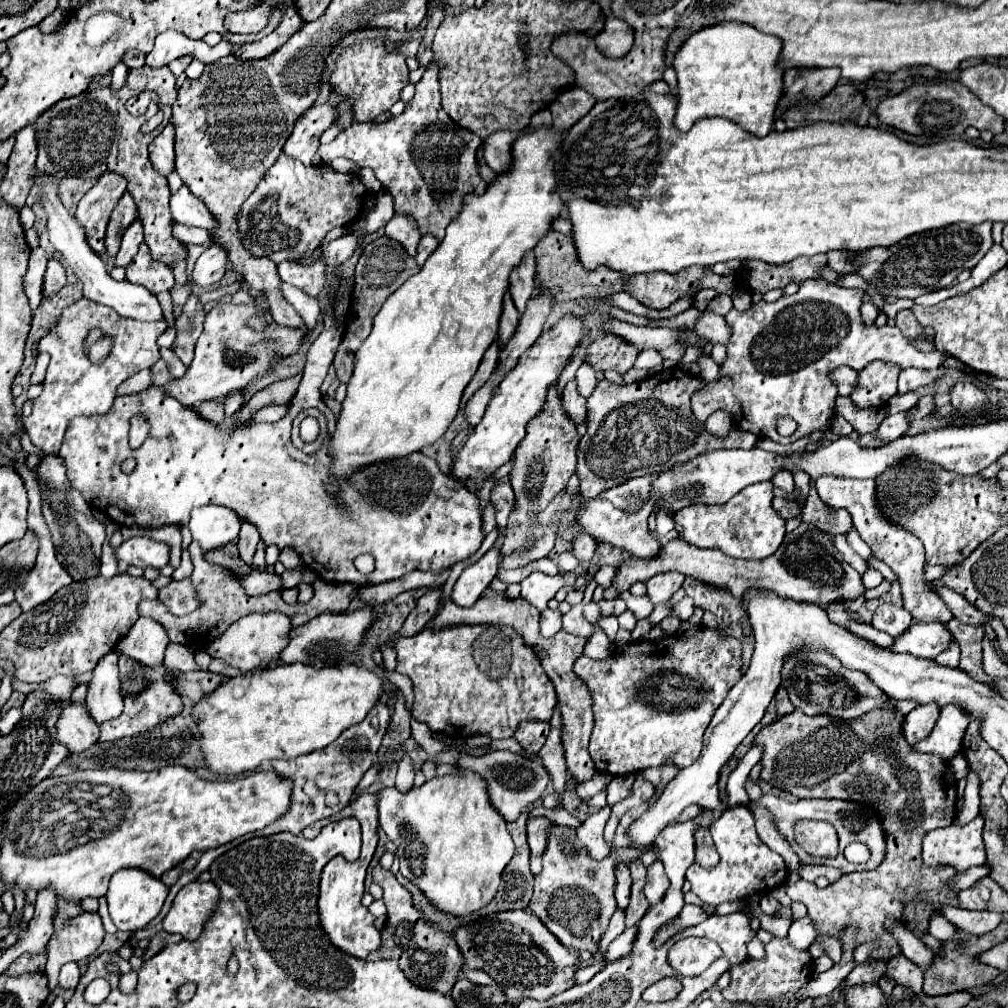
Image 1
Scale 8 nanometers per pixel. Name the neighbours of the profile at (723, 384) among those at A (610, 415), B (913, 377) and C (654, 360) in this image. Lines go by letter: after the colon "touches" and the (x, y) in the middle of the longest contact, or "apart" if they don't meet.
A: touches (691, 407)
B: touches (920, 368)
C: apart

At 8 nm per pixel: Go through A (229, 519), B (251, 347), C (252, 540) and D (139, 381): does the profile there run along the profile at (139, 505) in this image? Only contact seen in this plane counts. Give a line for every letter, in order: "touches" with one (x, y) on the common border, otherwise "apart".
A: touches (215, 504)
B: touches (176, 400)
C: touches (254, 525)
D: touches (134, 392)

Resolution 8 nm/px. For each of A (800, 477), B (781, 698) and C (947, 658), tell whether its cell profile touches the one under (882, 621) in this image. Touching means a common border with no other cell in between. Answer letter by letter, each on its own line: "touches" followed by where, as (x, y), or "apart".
A: apart
B: apart
C: apart

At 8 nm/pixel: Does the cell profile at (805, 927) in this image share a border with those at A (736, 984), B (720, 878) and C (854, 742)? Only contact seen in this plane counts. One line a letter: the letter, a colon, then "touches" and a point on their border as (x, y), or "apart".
A: touches (793, 946)
B: apart
C: touches (813, 925)

